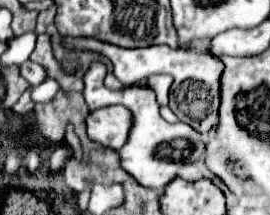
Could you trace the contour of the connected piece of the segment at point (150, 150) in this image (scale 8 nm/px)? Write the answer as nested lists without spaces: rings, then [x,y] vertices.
[[[93,62],[83,74],[83,82],[85,82],[83,98],[89,106],[89,110],[97,110],[97,108],[112,104],[121,104],[121,106],[129,108],[129,112],[133,114],[133,128],[129,130],[129,140],[119,150],[121,166],[141,186],[153,188],[153,190],[165,188],[167,182],[171,182],[175,178],[179,162],[189,164],[203,154],[205,144],[203,144],[199,132],[195,132],[193,128],[189,128],[183,122],[179,122],[179,124],[165,122],[159,114],[159,104],[155,100],[155,92],[149,86],[127,86],[123,90],[109,90],[103,84],[105,74],[107,74],[107,70],[105,70],[103,62]]]

